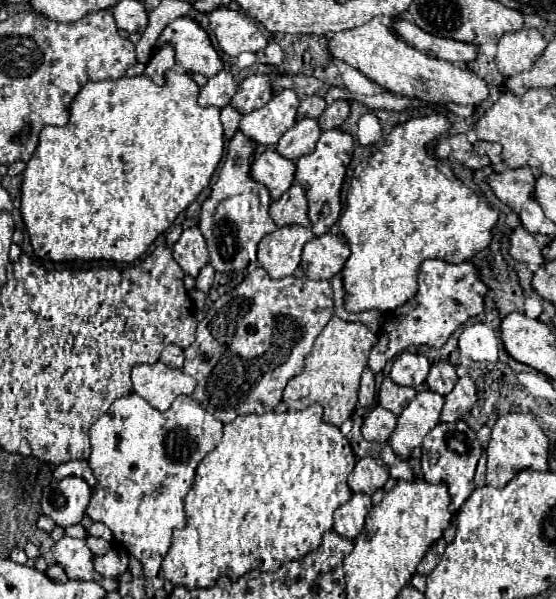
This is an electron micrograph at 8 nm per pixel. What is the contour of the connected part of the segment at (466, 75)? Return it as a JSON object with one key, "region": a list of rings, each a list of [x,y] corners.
{"region":[[[379,16],[369,20],[363,26],[331,34],[329,50],[335,60],[341,60],[357,68],[369,80],[377,82],[387,92],[393,92],[399,96],[419,98],[433,104],[455,102],[455,104],[467,104],[467,106],[479,106],[483,100],[489,98],[487,82],[479,78],[475,72],[439,58],[431,58],[407,46],[401,38],[395,36],[395,32],[387,24],[383,24]]]}

